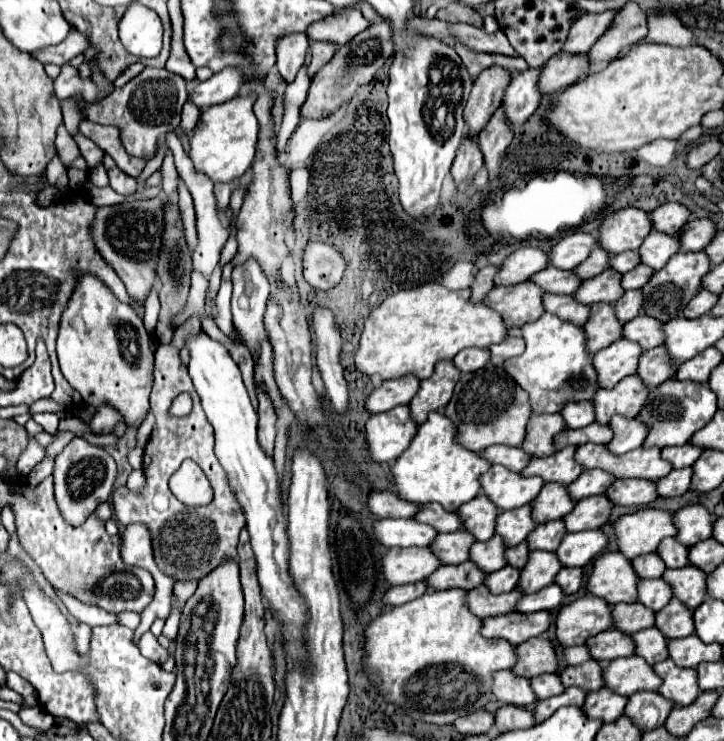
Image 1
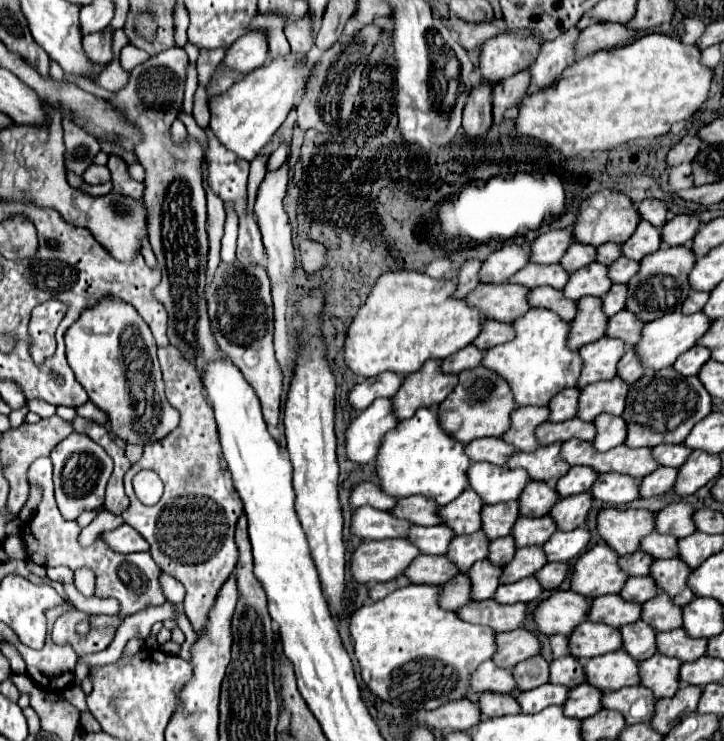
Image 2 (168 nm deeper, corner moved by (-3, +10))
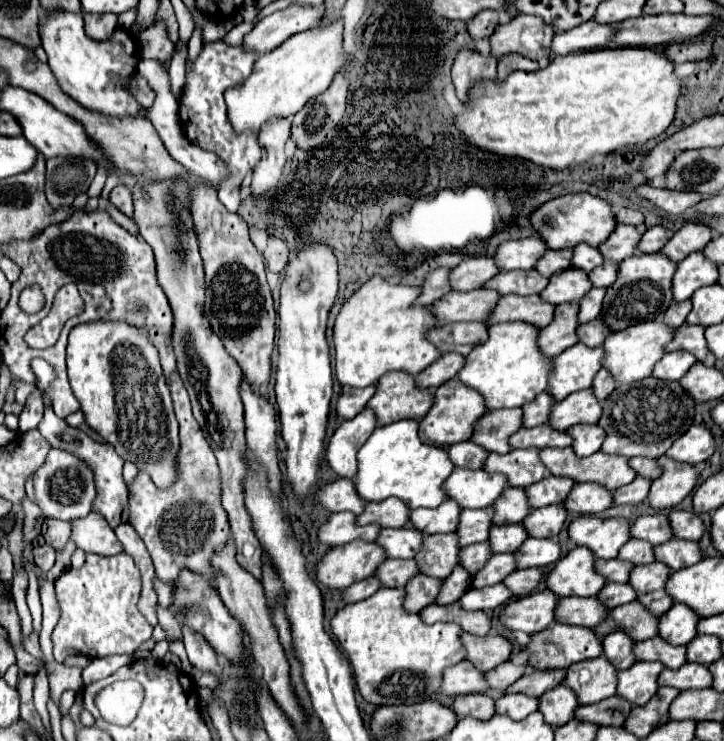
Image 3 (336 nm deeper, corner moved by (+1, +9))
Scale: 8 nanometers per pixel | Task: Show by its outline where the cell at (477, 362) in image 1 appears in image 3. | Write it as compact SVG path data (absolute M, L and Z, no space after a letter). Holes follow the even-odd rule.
M448 352L438 362L428 366L420 374L416 374L414 380L420 388L438 388L446 380L454 378L458 374L460 366L464 366L464 356L458 352Z

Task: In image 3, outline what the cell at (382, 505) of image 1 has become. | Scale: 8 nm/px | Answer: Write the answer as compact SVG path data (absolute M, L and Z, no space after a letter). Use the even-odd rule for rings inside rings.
M340 478L340 480L320 488L316 494L316 502L322 504L324 508L328 508L330 512L350 510L356 516L362 514L362 510L366 506L364 498L360 498L360 494L356 494L354 482L346 480L346 478Z

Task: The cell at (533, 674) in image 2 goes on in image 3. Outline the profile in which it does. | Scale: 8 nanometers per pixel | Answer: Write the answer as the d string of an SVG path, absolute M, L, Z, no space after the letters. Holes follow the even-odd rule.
M508 660L508 662L500 664L496 670L486 672L486 680L488 680L490 688L496 688L496 690L502 690L504 692L508 686L512 686L512 682L516 682L528 670L532 670L528 664L516 666L512 660Z

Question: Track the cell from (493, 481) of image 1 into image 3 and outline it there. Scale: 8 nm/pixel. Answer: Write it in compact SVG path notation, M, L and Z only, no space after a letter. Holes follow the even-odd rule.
M454 468L444 488L448 496L460 504L460 508L488 508L508 488L508 478L486 470Z

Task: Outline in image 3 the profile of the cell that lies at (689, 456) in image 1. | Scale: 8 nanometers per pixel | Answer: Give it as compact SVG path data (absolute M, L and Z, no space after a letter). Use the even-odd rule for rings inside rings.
M630 458L630 466L636 470L636 474L646 476L646 478L658 478L660 476L660 466L656 466L656 458Z

